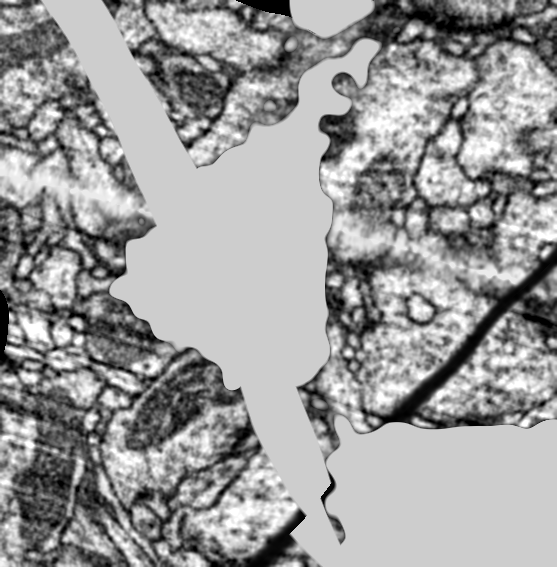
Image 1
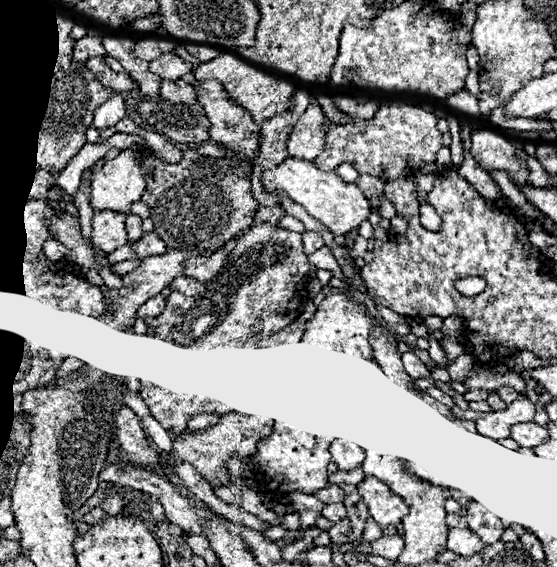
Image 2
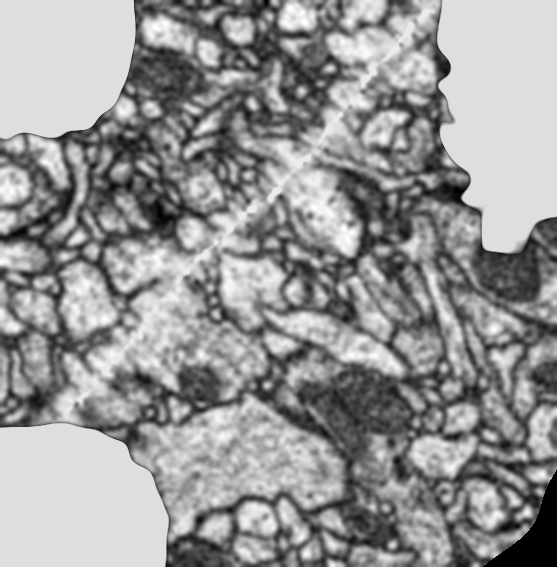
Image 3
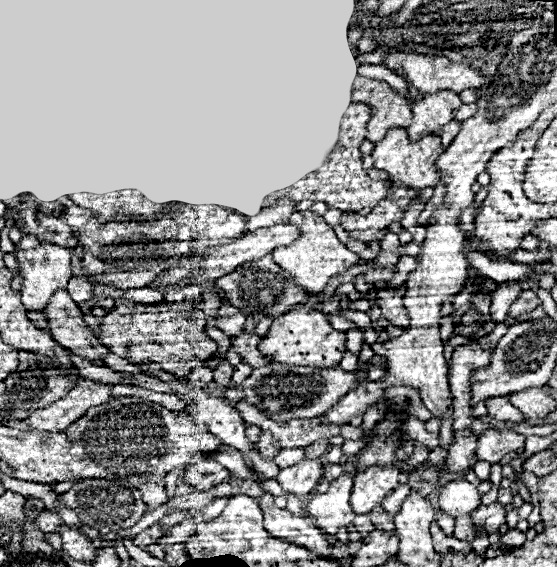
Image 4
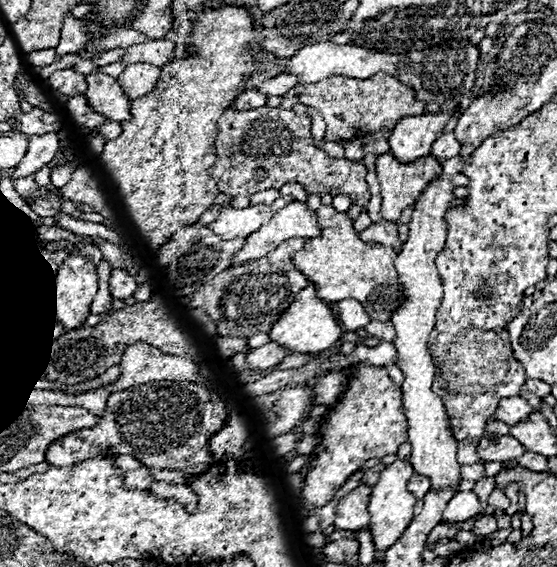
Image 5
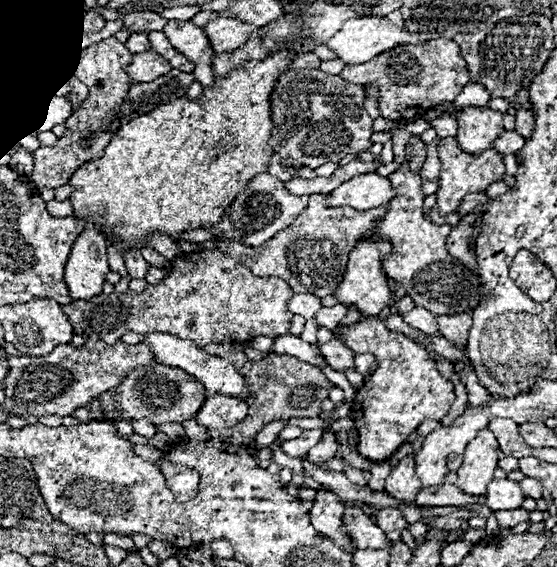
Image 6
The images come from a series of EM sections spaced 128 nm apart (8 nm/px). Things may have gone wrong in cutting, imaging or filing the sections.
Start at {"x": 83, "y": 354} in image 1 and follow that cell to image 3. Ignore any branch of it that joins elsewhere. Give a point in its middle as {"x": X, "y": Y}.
{"x": 413, "y": 397}

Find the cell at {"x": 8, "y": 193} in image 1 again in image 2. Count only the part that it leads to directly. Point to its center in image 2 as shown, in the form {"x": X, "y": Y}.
{"x": 101, "y": 72}

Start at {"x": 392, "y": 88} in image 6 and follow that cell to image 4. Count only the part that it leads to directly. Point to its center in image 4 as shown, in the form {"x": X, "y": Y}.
{"x": 390, "y": 110}

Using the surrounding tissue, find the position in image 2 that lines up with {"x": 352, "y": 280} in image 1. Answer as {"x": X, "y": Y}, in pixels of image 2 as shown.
{"x": 369, "y": 181}

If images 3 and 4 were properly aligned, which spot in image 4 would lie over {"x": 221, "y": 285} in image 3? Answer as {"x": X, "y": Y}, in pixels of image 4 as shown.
{"x": 317, "y": 231}

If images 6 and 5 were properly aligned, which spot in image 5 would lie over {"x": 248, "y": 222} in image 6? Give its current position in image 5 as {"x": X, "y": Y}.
{"x": 186, "y": 265}

